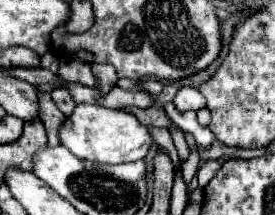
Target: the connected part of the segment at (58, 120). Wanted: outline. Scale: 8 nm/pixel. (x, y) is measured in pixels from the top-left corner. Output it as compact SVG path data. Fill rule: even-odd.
M50 93L39 96L41 102L41 118L47 130L47 146L57 146L59 142L59 126L65 122L65 114L54 104Z

